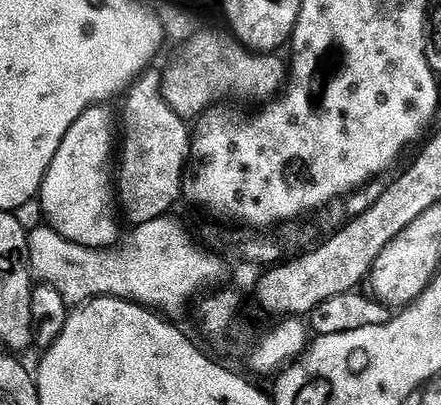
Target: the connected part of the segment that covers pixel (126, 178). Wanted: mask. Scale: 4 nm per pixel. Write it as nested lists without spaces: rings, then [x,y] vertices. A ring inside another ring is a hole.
[[[147,72],[142,75],[141,78],[138,79],[137,82],[134,83],[132,89],[129,91],[130,99],[126,102],[126,143],[121,143],[120,146],[120,161],[117,163],[116,166],[116,198],[117,201],[120,203],[120,210],[121,213],[124,215],[126,213],[126,218],[130,221],[129,225],[131,227],[139,226],[140,224],[148,224],[148,220],[156,220],[157,218],[165,218],[167,215],[171,213],[170,210],[173,208],[174,205],[177,204],[178,198],[179,202],[180,199],[183,197],[182,192],[182,176],[186,173],[186,164],[190,157],[190,144],[192,141],[192,130],[191,127],[188,125],[188,122],[182,119],[180,116],[176,114],[168,106],[165,100],[162,98],[162,87],[160,85],[160,78],[159,75],[154,72]]]

